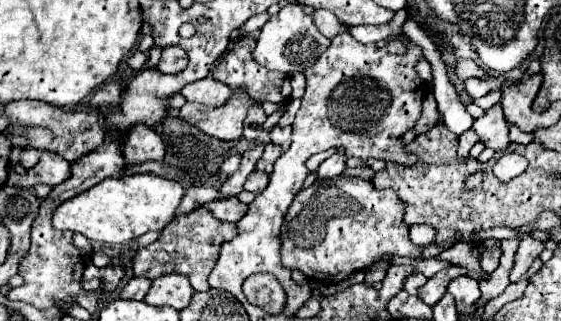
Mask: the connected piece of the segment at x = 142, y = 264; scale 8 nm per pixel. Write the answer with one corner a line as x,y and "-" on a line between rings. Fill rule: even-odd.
195,208
189,214
179,214
177,218
173,218
173,222
169,226
165,226
161,230
161,236
149,244
147,248
139,248
133,254
133,272
135,276
143,276
143,278
159,278
163,274
185,274
191,280
191,286
195,290
209,290
209,274
211,268
217,262
219,256
219,248
223,242
231,240
237,234
235,224
231,222
219,222
207,208

